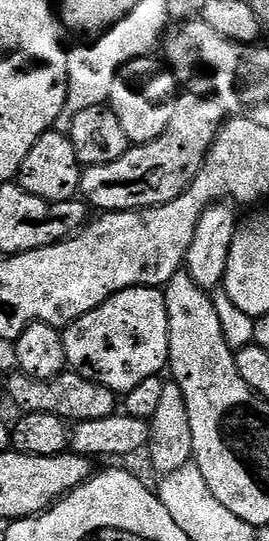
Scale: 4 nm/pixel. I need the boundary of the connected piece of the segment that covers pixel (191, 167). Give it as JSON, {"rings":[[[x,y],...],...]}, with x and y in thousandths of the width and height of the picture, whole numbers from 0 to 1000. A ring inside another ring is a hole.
{"rings":[[[699,166],[677,168],[651,189],[651,211],[636,211],[636,227],[621,231],[621,240],[606,240],[606,248],[591,248],[591,255],[543,266],[491,268],[472,277],[472,285],[457,285],[457,292],[439,292],[428,299],[398,299],[383,307],[338,307],[305,316],[297,368],[335,386],[364,384],[357,390],[375,396],[513,392],[524,384],[587,384],[621,373],[651,373],[651,366],[677,362],[710,344],[710,336],[725,336],[840,220],[844,209],[807,185],[773,177],[729,177]]]}

